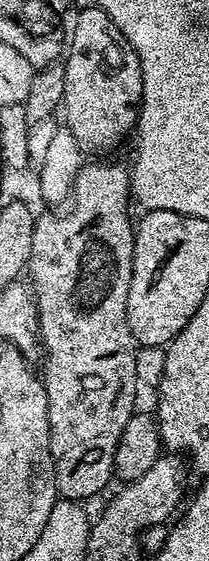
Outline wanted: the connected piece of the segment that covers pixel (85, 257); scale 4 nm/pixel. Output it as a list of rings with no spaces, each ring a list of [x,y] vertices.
[[[90,162],[83,163],[82,169],[78,171],[78,177],[74,179],[73,189],[68,197],[68,205],[70,209],[67,212],[58,212],[50,210],[47,216],[39,215],[35,222],[35,233],[32,234],[32,254],[30,255],[30,263],[28,265],[28,279],[29,287],[34,293],[34,306],[38,309],[38,338],[40,341],[41,351],[46,351],[46,372],[44,371],[44,383],[46,386],[46,393],[48,394],[48,422],[50,423],[50,453],[54,459],[54,473],[56,474],[56,486],[58,487],[58,495],[63,500],[75,500],[79,502],[86,502],[89,496],[94,496],[97,492],[102,492],[106,488],[106,483],[109,482],[110,476],[115,475],[116,469],[114,467],[114,455],[118,449],[120,438],[124,434],[124,426],[128,426],[128,418],[132,418],[136,411],[134,399],[138,396],[140,385],[136,378],[136,354],[139,350],[139,345],[136,343],[132,330],[128,326],[128,286],[132,282],[132,262],[134,261],[134,230],[136,227],[135,221],[130,221],[130,204],[132,208],[132,193],[130,190],[130,168],[122,164],[90,164]]]

